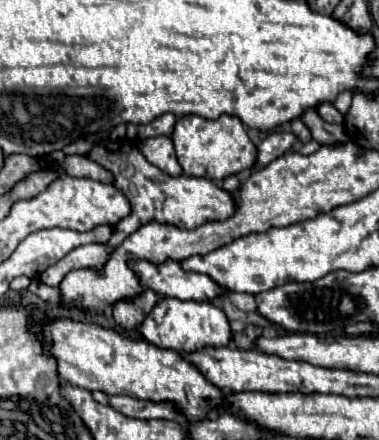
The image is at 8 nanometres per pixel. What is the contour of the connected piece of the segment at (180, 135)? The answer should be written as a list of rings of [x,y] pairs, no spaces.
[[[186,115],[176,121],[172,133],[176,157],[186,175],[206,177],[210,181],[222,181],[228,175],[250,169],[256,161],[256,147],[250,141],[242,121],[234,115],[222,115],[218,119],[204,119],[198,115]]]

